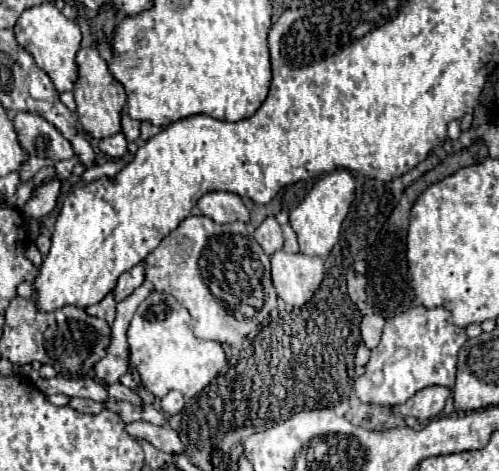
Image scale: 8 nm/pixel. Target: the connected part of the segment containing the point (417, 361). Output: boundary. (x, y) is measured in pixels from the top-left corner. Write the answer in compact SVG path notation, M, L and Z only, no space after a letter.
M412 306L402 314L388 318L380 344L372 350L366 372L356 378L354 392L364 404L376 406L402 406L410 396L426 386L440 384L446 380L446 386L452 388L456 380L456 360L458 350L466 344L466 330L446 322L450 312L444 308L426 310L422 306Z

